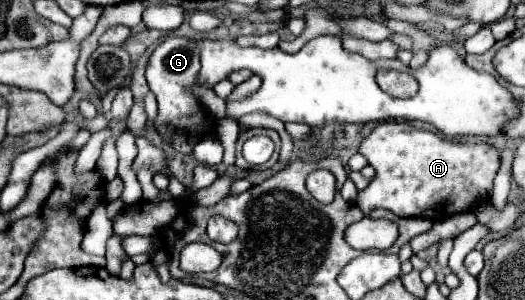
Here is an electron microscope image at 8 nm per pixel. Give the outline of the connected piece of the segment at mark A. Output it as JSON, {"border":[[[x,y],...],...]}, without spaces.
{"border":[[[400,121],[380,123],[362,141],[360,153],[376,169],[374,181],[358,191],[356,197],[356,205],[366,215],[374,209],[388,209],[398,217],[426,217],[430,221],[440,221],[488,199],[492,181],[498,173],[498,151],[494,147],[486,143],[452,143],[436,133]]]}

